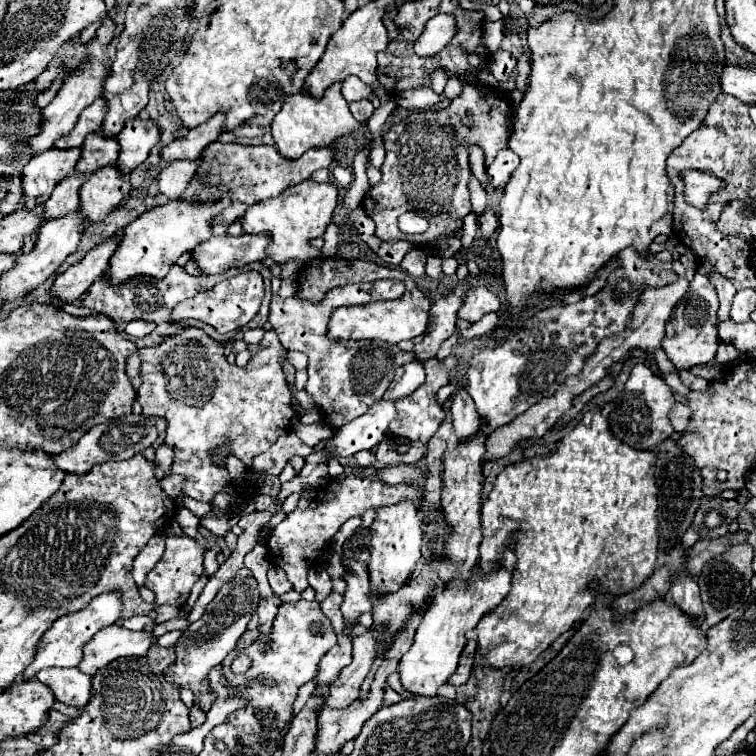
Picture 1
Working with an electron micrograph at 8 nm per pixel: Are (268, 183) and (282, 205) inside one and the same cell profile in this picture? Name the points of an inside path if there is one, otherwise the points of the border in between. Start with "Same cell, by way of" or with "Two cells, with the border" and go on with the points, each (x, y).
Two cells, with the border (251, 207), (253, 204), (261, 202), (261, 200), (282, 196), (282, 193), (287, 191), (287, 188), (292, 188), (301, 183)

